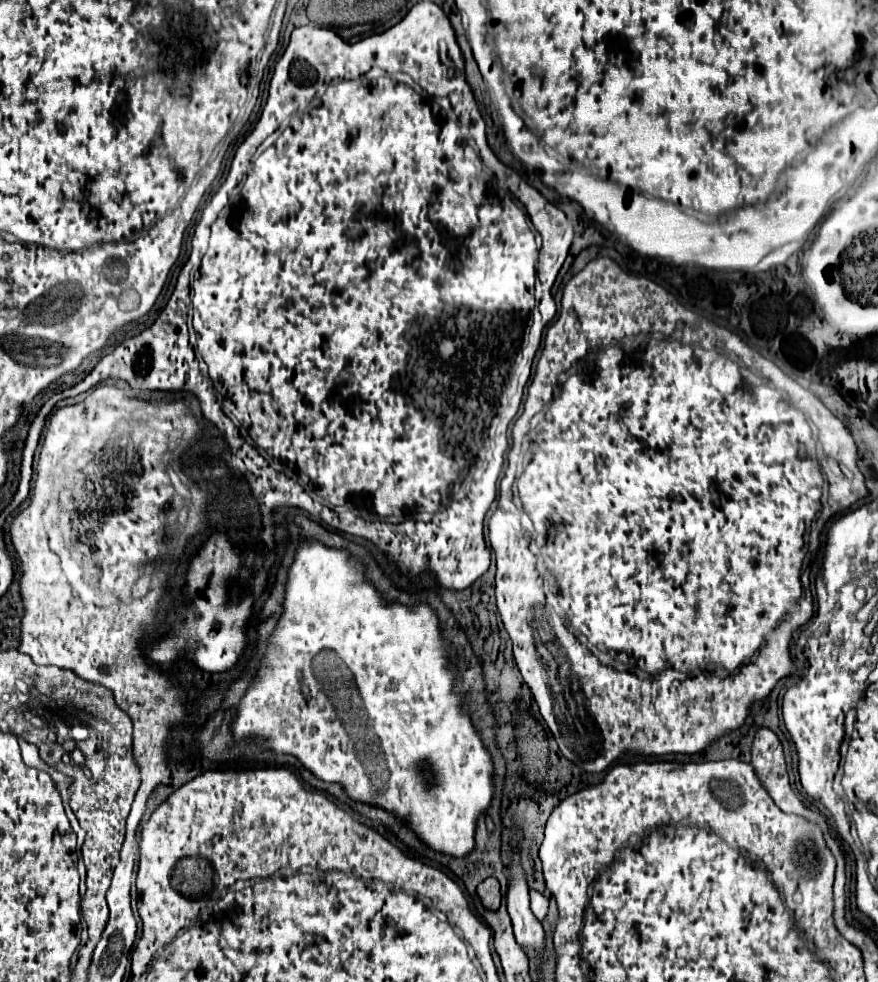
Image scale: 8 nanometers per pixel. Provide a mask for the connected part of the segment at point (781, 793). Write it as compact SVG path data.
M759 728L755 732L755 738L753 738L753 746L751 746L751 766L755 768L755 774L757 778L761 780L763 788L769 790L769 796L773 798L773 802L785 812L785 814L795 814L795 816L801 816L813 824L817 824L819 828L823 828L823 822L825 818L819 814L819 812L813 812L809 810L801 798L791 790L789 786L789 776L787 776L787 766L785 766L785 756L783 756L783 748L781 748L781 742L779 738L769 730L769 728Z

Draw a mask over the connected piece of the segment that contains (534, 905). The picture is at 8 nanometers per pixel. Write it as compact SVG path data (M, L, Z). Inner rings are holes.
M531 890L531 912L535 914L537 920L543 920L543 918L545 918L547 906L549 906L549 900L547 900L545 896L541 896L539 892Z

